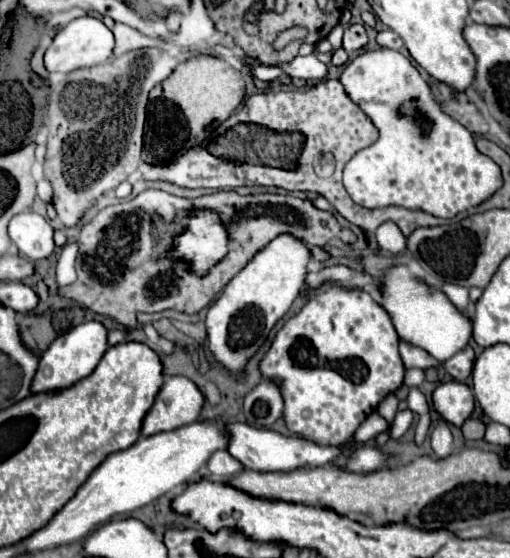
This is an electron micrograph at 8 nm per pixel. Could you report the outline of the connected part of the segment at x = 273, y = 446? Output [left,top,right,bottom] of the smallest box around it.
[228,424,340,472]

